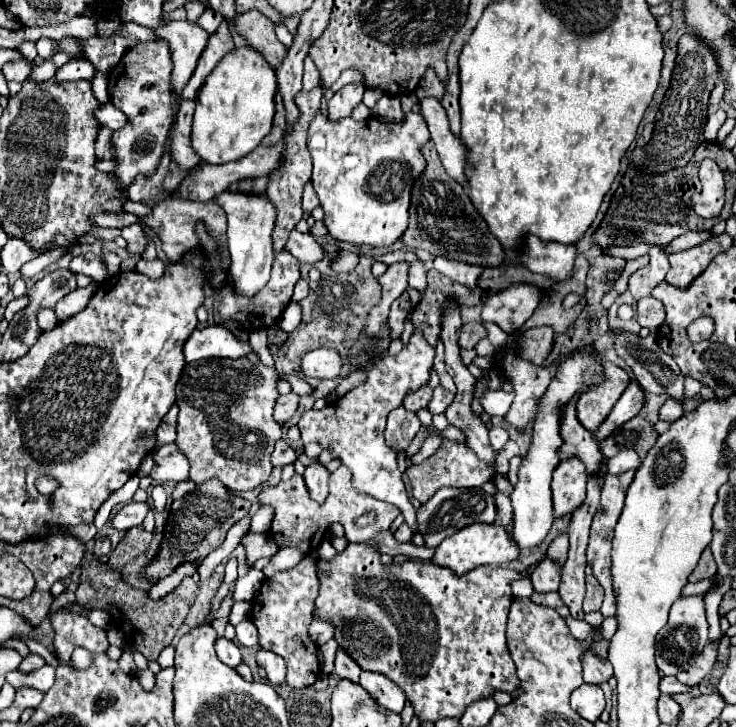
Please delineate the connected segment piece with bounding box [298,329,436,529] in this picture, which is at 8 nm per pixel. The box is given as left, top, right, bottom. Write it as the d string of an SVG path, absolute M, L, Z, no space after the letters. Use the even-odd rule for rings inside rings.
M414 329L410 341L398 355L384 355L376 359L372 369L366 375L366 383L354 387L344 397L328 403L324 409L310 409L298 421L302 433L302 443L318 443L320 449L330 449L334 459L340 459L344 467L352 471L352 487L358 493L372 495L380 501L396 505L404 513L404 521L414 529L416 527L416 509L412 507L402 473L396 463L396 453L384 443L384 427L388 411L402 405L404 395L418 391L424 383L430 381L432 361L436 349L428 345L420 329ZM324 411L324 413L322 413Z

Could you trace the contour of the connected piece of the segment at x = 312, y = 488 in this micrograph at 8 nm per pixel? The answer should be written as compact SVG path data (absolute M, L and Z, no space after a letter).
M316 461L310 467L306 467L306 471L304 471L304 483L308 487L310 497L316 503L324 503L328 497L328 475L330 473L326 471L326 467L322 467Z

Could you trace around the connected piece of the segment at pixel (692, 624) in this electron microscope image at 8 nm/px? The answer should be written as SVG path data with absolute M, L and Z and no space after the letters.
M690 595L690 597L678 597L670 609L670 619L664 629L660 629L660 635L656 635L656 665L664 675L676 675L678 671L686 671L694 659L700 655L708 641L708 621L704 613L704 595Z

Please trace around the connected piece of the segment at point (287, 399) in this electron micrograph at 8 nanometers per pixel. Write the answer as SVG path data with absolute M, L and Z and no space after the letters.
M296 393L280 395L278 401L276 401L276 407L274 407L274 417L276 417L276 421L280 421L280 423L288 421L288 419L294 415L296 407L298 407L298 399L300 399L300 397L298 397Z

